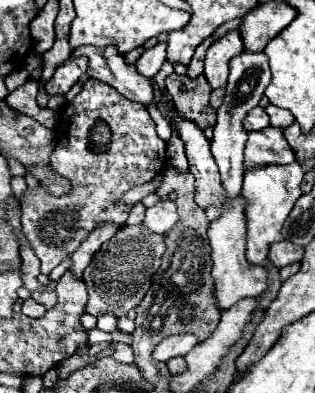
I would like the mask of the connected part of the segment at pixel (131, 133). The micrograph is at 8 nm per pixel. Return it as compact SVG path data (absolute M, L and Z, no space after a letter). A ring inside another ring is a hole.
M87 79L83 83L81 93L75 95L73 101L65 103L59 109L59 121L55 127L55 149L51 153L51 167L59 175L71 181L73 191L67 197L55 197L55 195L49 195L43 187L37 187L35 191L27 189L25 199L21 201L23 233L29 239L35 255L41 261L41 273L49 275L63 261L65 255L71 255L81 245L81 241L85 241L85 237L91 233L91 229L95 229L95 225L115 223L123 227L129 215L129 207L121 205L119 197L127 189L151 181L163 169L165 159L167 159L167 143L159 139L159 135L155 133L155 121L151 119L147 109L143 105L127 101L119 91L111 89L107 83L101 83L97 79ZM95 121L105 121L113 133L109 153L93 155L89 149L89 129L95 125Z

